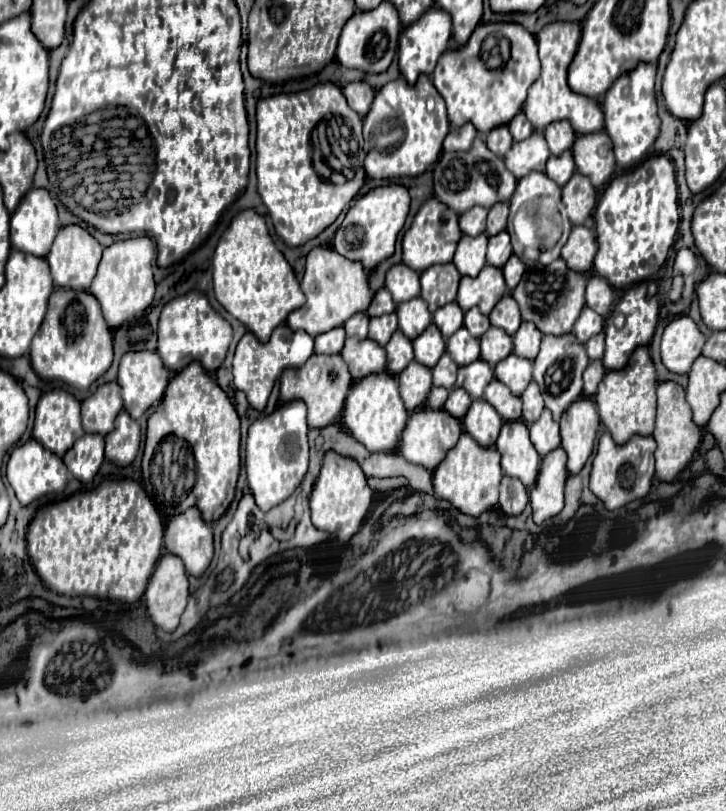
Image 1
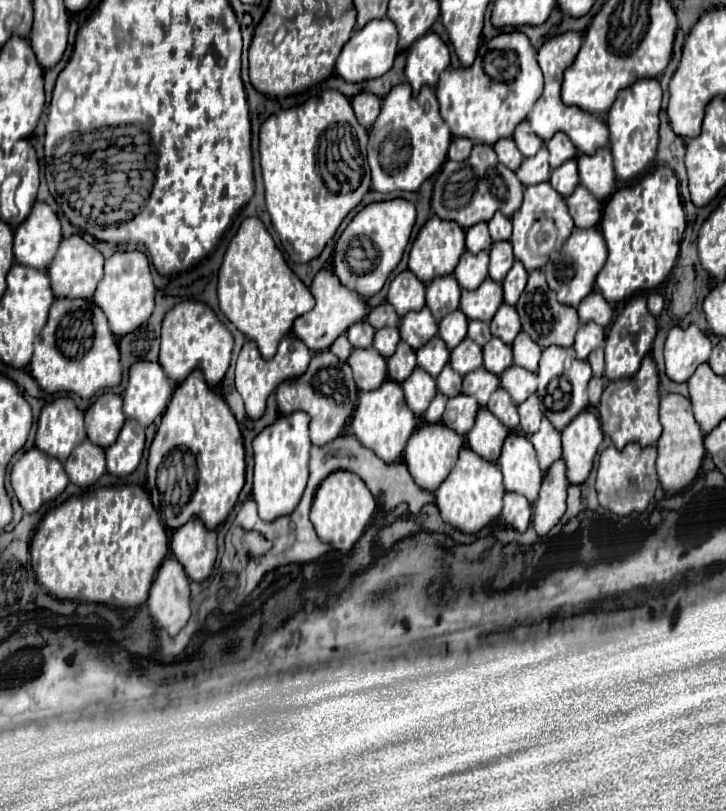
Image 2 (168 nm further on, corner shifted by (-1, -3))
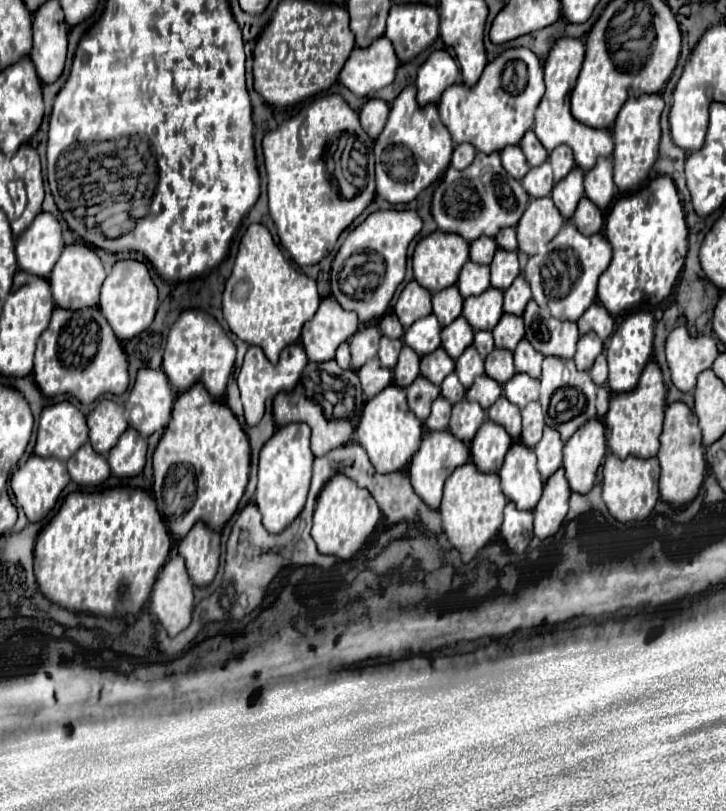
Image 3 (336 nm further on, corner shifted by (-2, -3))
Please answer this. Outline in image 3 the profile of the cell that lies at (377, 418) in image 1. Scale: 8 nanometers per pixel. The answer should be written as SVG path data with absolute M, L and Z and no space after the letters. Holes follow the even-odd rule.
M391 383L371 401L367 401L355 435L357 443L367 451L373 467L381 473L393 473L403 471L409 465L411 457L417 453L423 435L423 423L413 415L413 411L409 411L405 391Z

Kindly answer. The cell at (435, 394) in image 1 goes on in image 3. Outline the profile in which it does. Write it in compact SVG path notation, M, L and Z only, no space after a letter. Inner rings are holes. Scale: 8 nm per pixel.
M439 397L435 403L433 403L433 409L431 409L431 415L429 419L425 421L425 427L429 431L445 431L449 427L449 417L451 417L451 403L443 397Z

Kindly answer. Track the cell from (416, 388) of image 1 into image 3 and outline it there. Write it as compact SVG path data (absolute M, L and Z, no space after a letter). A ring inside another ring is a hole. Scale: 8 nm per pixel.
M417 377L413 381L413 385L409 385L405 389L407 393L407 401L409 401L409 409L417 415L417 419L425 421L429 417L431 411L431 403L439 397L439 387L429 383L425 377Z

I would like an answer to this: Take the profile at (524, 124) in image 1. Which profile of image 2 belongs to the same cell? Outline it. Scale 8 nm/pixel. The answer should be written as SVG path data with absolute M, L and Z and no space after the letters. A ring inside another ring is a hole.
M522 121L518 127L516 127L516 131L514 131L514 141L516 141L516 145L518 145L518 149L522 151L522 155L524 157L532 157L532 155L536 155L536 151L542 147L542 139L530 129L530 125L526 123L526 121Z

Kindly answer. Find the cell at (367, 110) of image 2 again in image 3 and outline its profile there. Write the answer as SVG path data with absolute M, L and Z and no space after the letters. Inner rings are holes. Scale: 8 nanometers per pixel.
M369 99L363 105L363 109L359 111L359 119L361 119L363 129L367 131L367 135L371 139L377 139L379 137L379 133L385 127L387 115L389 115L389 103L385 103L381 99Z

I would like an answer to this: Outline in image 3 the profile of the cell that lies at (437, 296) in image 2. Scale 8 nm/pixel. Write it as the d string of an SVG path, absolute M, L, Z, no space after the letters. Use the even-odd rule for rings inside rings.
M447 287L445 291L437 291L437 295L433 295L433 315L439 319L441 327L447 327L449 323L453 323L463 309L463 297L457 291L457 287Z

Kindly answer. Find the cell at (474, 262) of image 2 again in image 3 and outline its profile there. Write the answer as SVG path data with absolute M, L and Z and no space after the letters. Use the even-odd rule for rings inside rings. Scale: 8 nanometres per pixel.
M473 261L465 263L461 269L457 289L463 297L473 297L481 295L483 291L489 289L489 267L487 265L477 265Z

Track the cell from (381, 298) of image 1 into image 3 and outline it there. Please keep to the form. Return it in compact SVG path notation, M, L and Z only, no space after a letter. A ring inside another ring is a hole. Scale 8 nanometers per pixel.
M385 315L381 321L379 321L379 329L383 331L383 335L385 337L389 337L389 339L401 339L403 337L403 327L401 327L401 323L399 323L399 319L397 319L397 315Z

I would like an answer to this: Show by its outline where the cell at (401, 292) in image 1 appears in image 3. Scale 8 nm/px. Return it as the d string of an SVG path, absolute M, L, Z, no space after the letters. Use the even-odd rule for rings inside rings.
M411 281L399 295L399 301L395 303L395 313L405 329L411 327L417 319L431 313L431 293L425 291L417 281Z

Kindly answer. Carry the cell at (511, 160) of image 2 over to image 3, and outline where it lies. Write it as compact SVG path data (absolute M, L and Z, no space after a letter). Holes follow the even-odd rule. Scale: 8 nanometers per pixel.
M517 145L517 147L505 147L505 151L501 151L501 161L503 161L505 171L507 171L511 177L519 179L519 181L521 181L521 179L527 175L527 171L531 169L519 145Z

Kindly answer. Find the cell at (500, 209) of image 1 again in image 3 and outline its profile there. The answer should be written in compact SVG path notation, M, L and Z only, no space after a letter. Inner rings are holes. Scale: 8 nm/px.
M507 227L505 231L499 231L495 241L505 251L517 251L517 237L515 237L515 229L513 227Z

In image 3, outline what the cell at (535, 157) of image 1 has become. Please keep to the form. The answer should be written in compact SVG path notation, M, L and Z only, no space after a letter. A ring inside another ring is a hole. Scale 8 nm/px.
M545 161L541 167L533 167L525 177L523 177L523 187L525 191L531 195L531 199L539 199L539 197L547 197L553 191L553 173L549 167L549 161Z

